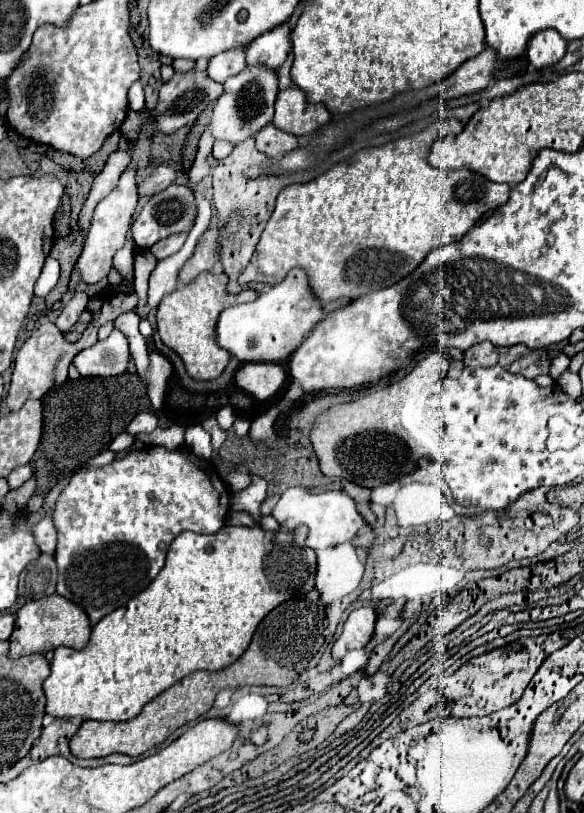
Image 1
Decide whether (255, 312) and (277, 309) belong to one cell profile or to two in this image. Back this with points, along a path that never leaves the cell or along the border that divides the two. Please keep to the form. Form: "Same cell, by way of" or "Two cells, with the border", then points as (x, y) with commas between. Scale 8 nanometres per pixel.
Same cell, by way of (266, 312)

